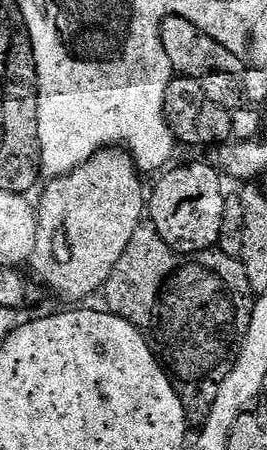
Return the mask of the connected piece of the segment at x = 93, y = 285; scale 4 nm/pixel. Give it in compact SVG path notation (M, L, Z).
M113 146L95 152L85 164L80 164L64 176L53 176L47 181L44 193L40 196L40 205L34 208L34 242L31 255L26 261L31 277L50 288L55 296L74 306L83 303L87 296L92 296L103 289L110 278L122 250L134 236L146 216L146 188L140 185L136 166L127 152Z

